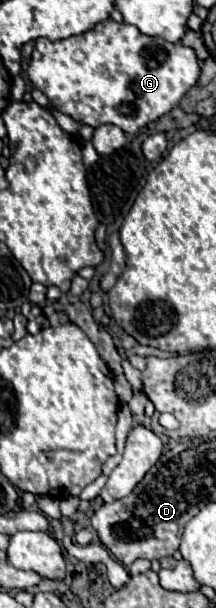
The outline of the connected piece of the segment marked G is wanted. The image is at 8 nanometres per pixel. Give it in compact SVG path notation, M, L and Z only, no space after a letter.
M103 20L85 34L71 36L65 40L51 42L47 38L35 40L35 48L29 64L29 78L35 88L39 88L49 102L63 114L69 114L79 124L95 128L95 124L115 124L123 132L135 134L149 122L155 122L171 108L175 108L181 98L195 86L199 78L199 60L193 48L183 44L167 42L161 36L141 34L135 26L115 20Z

